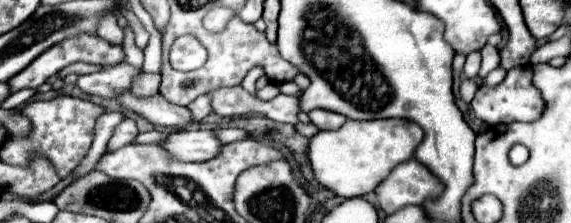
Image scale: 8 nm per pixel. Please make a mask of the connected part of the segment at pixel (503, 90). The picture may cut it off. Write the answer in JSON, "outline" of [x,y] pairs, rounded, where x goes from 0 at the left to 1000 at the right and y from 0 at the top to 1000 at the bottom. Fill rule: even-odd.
{"outline":[[[907,296],[890,314],[883,359],[869,395],[841,386],[827,448],[827,493],[844,547],[858,565],[942,538],[953,502],[953,448],[949,448],[949,422],[932,377],[932,296]]]}

